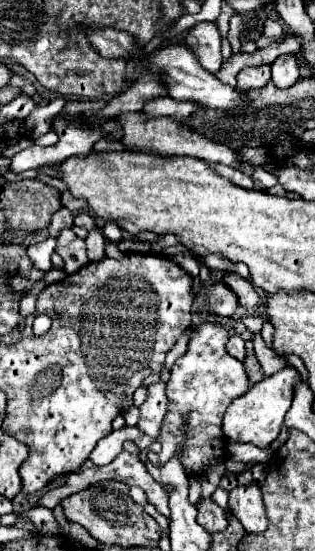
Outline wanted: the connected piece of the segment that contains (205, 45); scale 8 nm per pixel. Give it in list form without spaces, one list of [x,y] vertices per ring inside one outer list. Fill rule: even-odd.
[[[199,23],[187,33],[187,49],[197,57],[201,65],[209,73],[215,73],[223,59],[221,59],[221,35],[215,23]]]

